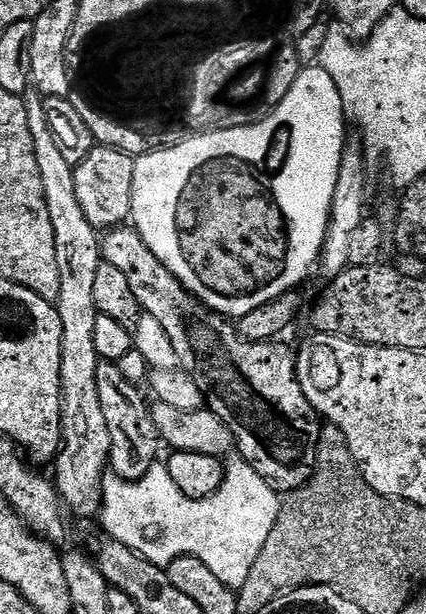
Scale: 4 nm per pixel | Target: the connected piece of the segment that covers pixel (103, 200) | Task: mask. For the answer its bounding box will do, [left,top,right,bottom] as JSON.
[73,144,135,232]

